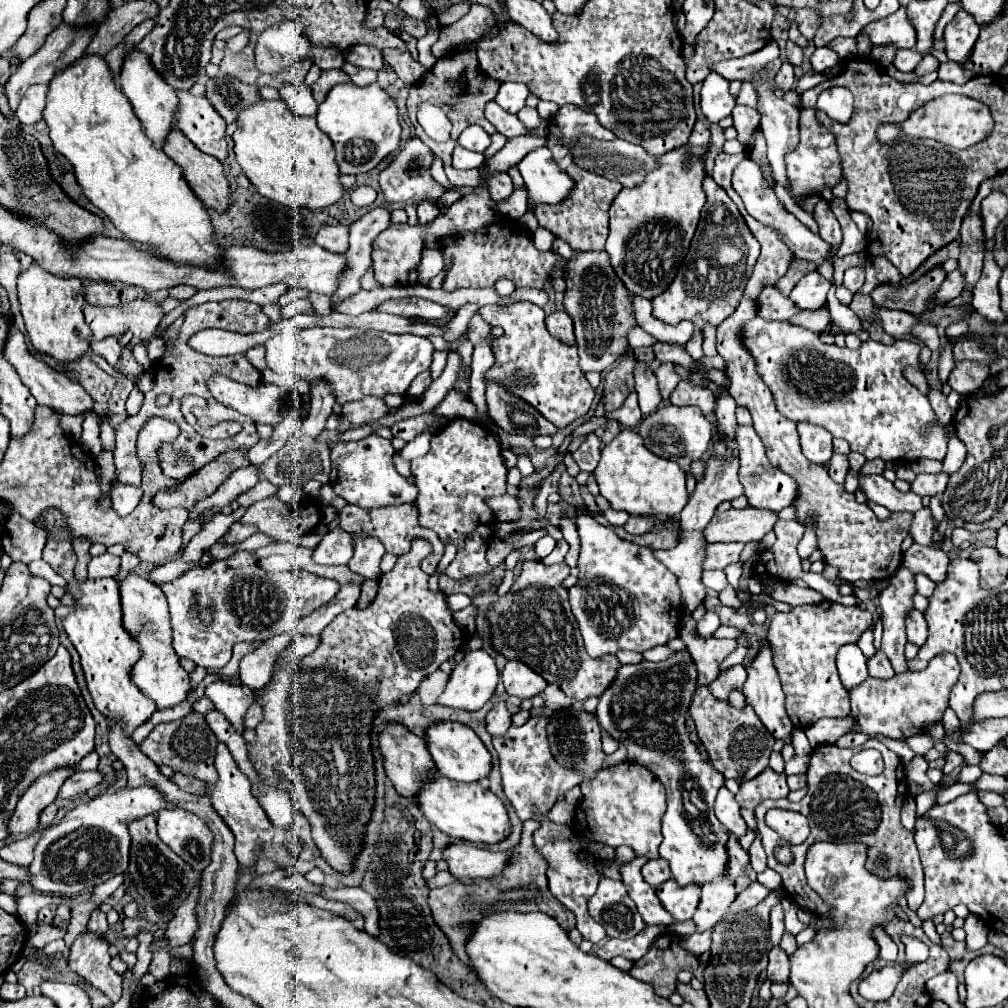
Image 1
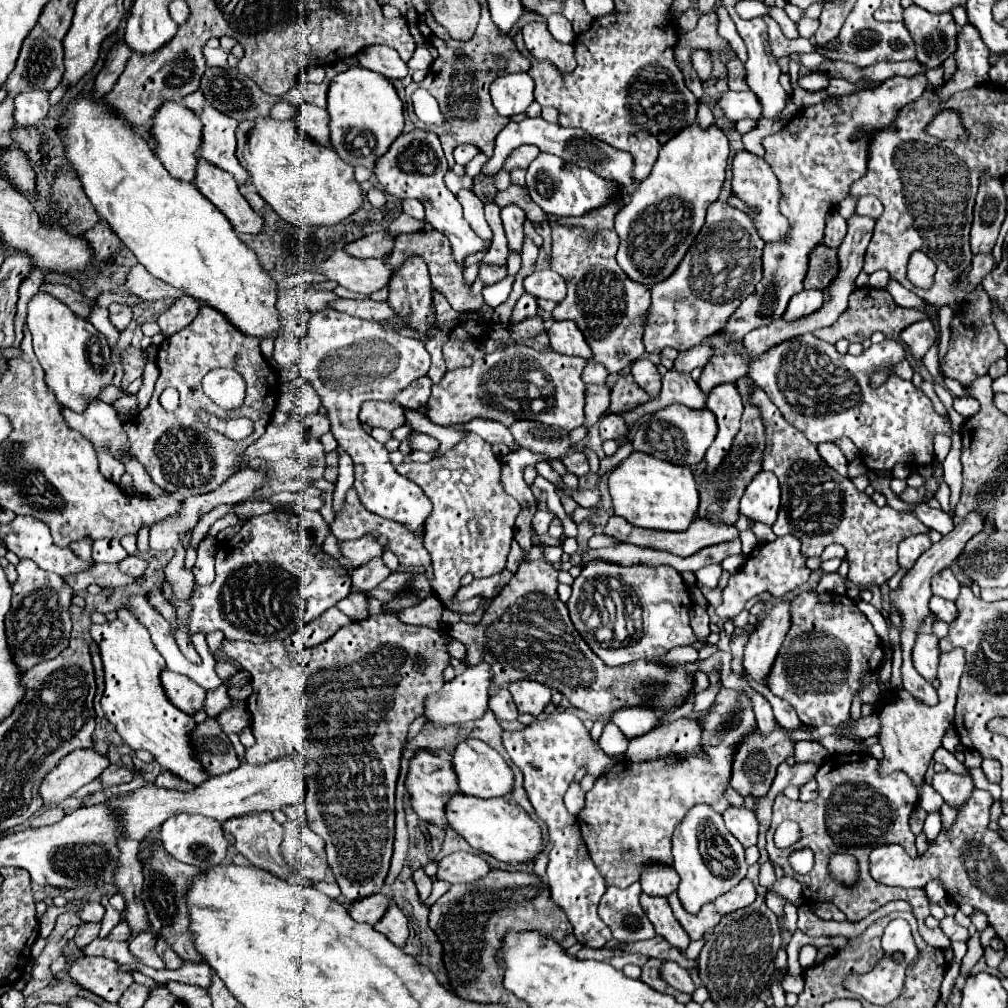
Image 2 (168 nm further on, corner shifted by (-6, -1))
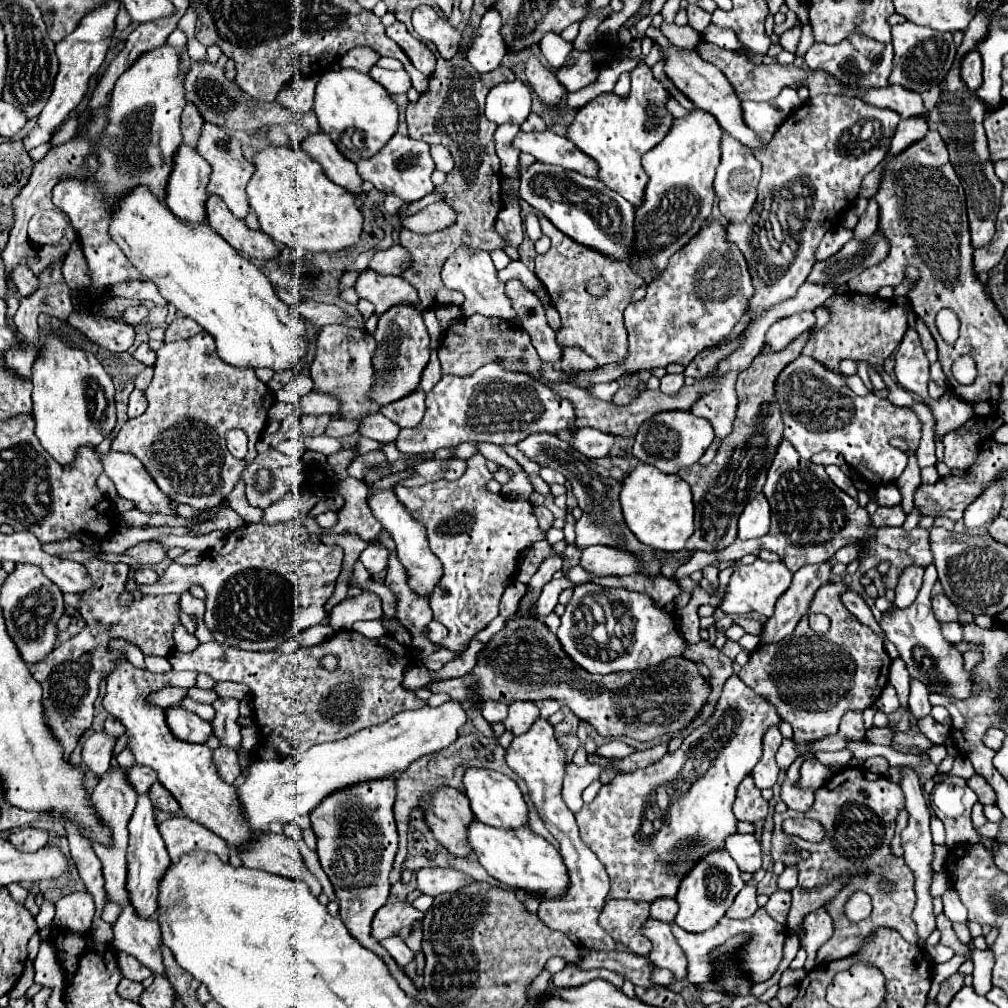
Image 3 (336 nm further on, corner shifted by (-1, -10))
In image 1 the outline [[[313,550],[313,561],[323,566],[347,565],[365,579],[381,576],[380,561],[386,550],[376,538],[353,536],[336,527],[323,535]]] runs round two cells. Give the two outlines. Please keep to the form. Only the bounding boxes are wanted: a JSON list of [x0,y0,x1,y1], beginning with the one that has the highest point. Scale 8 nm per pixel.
[[313,527,354,566],[348,536,386,579]]

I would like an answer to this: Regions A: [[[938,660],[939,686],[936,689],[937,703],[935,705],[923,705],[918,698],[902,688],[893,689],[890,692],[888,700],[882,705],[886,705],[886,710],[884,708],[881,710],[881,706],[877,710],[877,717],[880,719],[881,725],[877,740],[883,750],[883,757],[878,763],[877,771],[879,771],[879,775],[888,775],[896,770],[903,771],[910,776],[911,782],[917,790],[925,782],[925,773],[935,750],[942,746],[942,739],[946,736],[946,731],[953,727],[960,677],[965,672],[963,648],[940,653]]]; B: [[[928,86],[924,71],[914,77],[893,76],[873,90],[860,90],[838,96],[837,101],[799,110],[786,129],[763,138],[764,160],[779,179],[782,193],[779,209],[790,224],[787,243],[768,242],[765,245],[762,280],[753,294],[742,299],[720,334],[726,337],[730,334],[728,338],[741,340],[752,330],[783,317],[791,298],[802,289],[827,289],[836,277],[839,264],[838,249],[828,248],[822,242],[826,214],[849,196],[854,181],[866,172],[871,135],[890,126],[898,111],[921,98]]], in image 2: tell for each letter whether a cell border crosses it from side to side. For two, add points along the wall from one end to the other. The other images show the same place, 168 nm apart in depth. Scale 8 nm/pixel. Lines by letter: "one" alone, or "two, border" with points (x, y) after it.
A: one
B: two, border (821, 242), (809, 254), (806, 271), (802, 280), (803, 288)

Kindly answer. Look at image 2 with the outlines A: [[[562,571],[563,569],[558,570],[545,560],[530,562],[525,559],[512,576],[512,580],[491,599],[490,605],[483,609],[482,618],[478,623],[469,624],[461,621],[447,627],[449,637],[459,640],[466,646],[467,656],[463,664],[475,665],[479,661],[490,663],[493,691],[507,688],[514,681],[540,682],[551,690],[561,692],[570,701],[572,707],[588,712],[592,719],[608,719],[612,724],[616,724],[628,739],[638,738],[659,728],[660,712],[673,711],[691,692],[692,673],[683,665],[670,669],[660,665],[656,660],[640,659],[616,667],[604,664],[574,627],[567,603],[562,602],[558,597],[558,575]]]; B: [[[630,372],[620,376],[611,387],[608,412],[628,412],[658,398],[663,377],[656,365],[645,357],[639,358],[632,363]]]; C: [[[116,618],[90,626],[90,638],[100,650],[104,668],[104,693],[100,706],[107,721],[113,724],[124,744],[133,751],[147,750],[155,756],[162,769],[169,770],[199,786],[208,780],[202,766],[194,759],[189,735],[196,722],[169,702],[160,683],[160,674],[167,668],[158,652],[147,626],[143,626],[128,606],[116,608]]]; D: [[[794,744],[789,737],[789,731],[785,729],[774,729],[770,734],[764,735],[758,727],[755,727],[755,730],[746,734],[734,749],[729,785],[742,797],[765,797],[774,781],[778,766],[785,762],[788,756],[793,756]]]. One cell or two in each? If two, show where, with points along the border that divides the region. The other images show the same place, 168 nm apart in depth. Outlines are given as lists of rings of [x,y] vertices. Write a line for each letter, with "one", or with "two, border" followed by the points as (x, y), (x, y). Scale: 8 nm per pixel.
A: two, border (659, 712), (648, 705), (624, 705), (617, 708), (607, 718)
B: two, border (631, 372), (633, 380), (650, 398)
C: one
D: one

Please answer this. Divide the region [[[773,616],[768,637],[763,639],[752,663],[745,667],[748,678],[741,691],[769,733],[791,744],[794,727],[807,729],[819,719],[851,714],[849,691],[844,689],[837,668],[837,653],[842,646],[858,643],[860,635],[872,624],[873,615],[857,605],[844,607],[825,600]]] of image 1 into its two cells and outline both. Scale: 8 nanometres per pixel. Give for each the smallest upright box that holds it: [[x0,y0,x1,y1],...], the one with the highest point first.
[[767,600,873,729],[741,638,793,744]]

